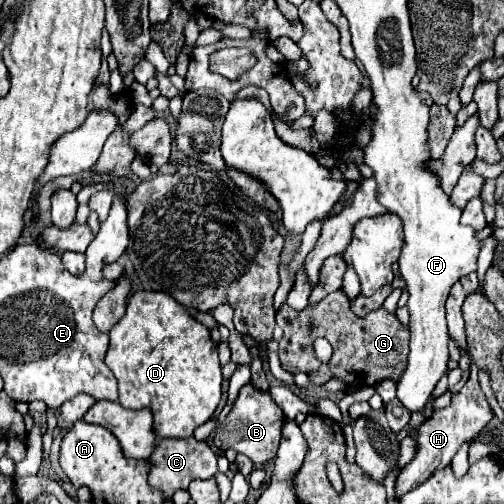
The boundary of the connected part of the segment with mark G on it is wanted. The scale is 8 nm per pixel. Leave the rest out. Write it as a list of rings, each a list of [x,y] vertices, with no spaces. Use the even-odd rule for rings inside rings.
[[[344,290],[332,292],[324,300],[316,304],[308,304],[302,312],[296,312],[286,302],[276,312],[276,324],[284,330],[284,338],[280,340],[280,362],[282,368],[298,374],[298,372],[314,372],[320,368],[320,360],[314,354],[314,340],[326,338],[332,344],[332,358],[328,362],[334,378],[346,382],[352,388],[376,386],[382,380],[400,380],[400,372],[404,372],[404,364],[408,364],[408,340],[410,332],[406,326],[398,322],[394,314],[388,314],[384,308],[370,312],[366,318],[358,318],[348,304],[348,296]]]

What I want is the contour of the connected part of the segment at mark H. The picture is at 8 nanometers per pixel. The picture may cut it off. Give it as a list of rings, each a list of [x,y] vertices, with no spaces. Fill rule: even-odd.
[[[472,362],[472,370],[470,370],[470,378],[464,384],[464,388],[452,396],[452,404],[442,408],[442,410],[434,410],[432,416],[428,420],[424,420],[418,426],[418,450],[414,454],[414,458],[398,472],[396,478],[396,494],[394,498],[400,500],[400,496],[404,492],[410,492],[412,488],[416,488],[420,482],[428,480],[428,476],[432,476],[432,472],[446,468],[454,454],[460,450],[460,446],[468,440],[472,440],[490,420],[492,420],[492,408],[488,406],[484,392],[480,388],[478,382],[478,368]]]

